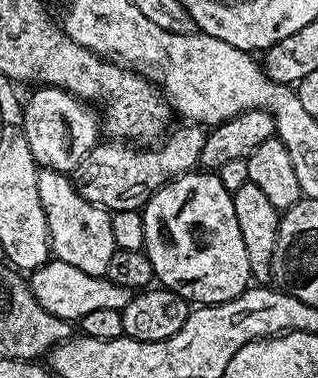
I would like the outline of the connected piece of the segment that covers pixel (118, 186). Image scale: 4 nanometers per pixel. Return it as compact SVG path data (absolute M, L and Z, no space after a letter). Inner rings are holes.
M199 126L183 127L187 128L172 127L161 142L154 146L136 146L131 142L96 144L69 173L77 194L81 194L85 202L93 202L93 206L101 206L110 213L121 210L140 211L159 188L178 176L184 176L199 164L201 146L205 146L207 132Z

